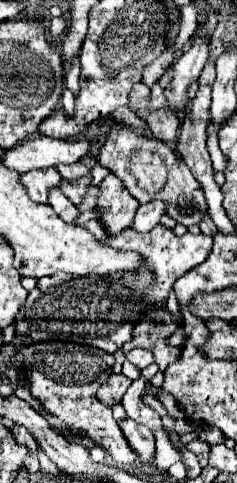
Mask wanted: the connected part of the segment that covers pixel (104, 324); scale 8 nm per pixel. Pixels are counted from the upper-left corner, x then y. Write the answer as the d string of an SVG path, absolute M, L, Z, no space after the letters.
M91 219L87 223L83 223L83 227L95 235L95 239L107 247L119 249L119 251L135 251L143 257L141 265L135 271L127 271L127 273L111 273L111 275L93 275L93 277L79 277L79 279L69 279L69 281L59 281L59 285L55 289L47 289L47 277L39 279L35 289L29 293L23 309L19 309L17 315L17 333L21 337L29 337L29 341L23 343L31 343L31 341L49 341L49 339L61 339L61 341L73 341L73 343L83 343L83 345L93 345L97 349L103 349L107 353L115 353L117 349L121 349L121 345L125 341L131 341L131 333L133 327L137 325L137 321L145 315L145 311L153 309L153 307L163 307L167 303L167 295L171 291L171 285L183 275L187 273L187 269L193 269L195 265L203 263L207 259L207 253L211 251L211 237L207 235L175 235L173 229L167 229L165 225L157 225L147 233L137 233L133 227L123 229L119 235L109 235L105 225L99 219Z

